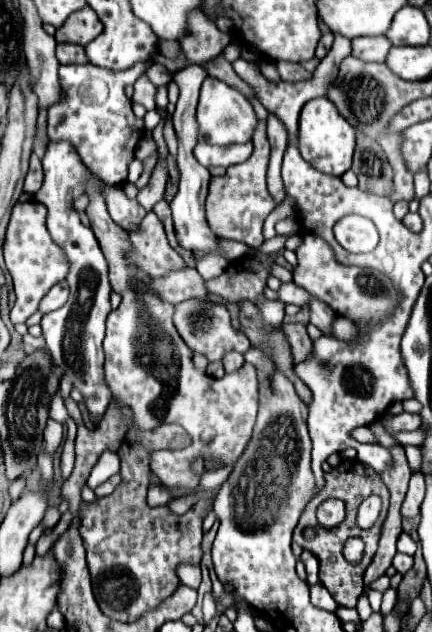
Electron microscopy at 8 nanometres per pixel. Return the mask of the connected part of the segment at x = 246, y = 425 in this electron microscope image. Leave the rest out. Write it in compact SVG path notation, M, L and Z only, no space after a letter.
M94 175L88 181L90 205L86 213L90 217L90 227L102 247L108 261L110 283L116 293L122 295L122 303L106 319L106 385L112 393L112 401L118 407L128 407L132 411L130 431L152 431L162 423L176 423L186 429L192 443L184 449L160 449L150 453L150 471L158 475L164 487L188 487L194 489L200 477L190 471L192 459L196 455L219 459L221 467L233 464L242 455L252 435L256 413L258 413L258 387L256 371L244 363L236 373L228 373L222 379L198 373L192 365L192 351L180 339L172 323L172 305L144 295L144 279L148 275L136 267L124 263L124 247L128 247L128 233L116 225L106 209L104 197L96 187L100 179Z

